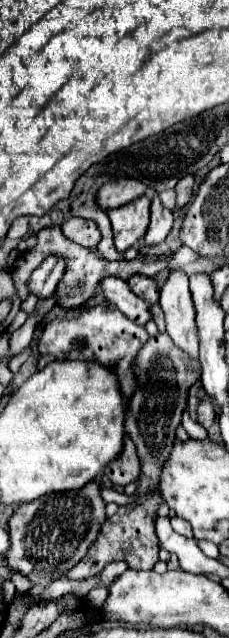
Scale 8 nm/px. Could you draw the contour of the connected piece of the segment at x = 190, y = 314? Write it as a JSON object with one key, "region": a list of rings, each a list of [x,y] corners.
{"region":[[[170,271],[164,287],[160,289],[160,305],[166,315],[166,333],[172,341],[188,353],[190,363],[198,365],[198,331],[196,307],[184,271]]]}

